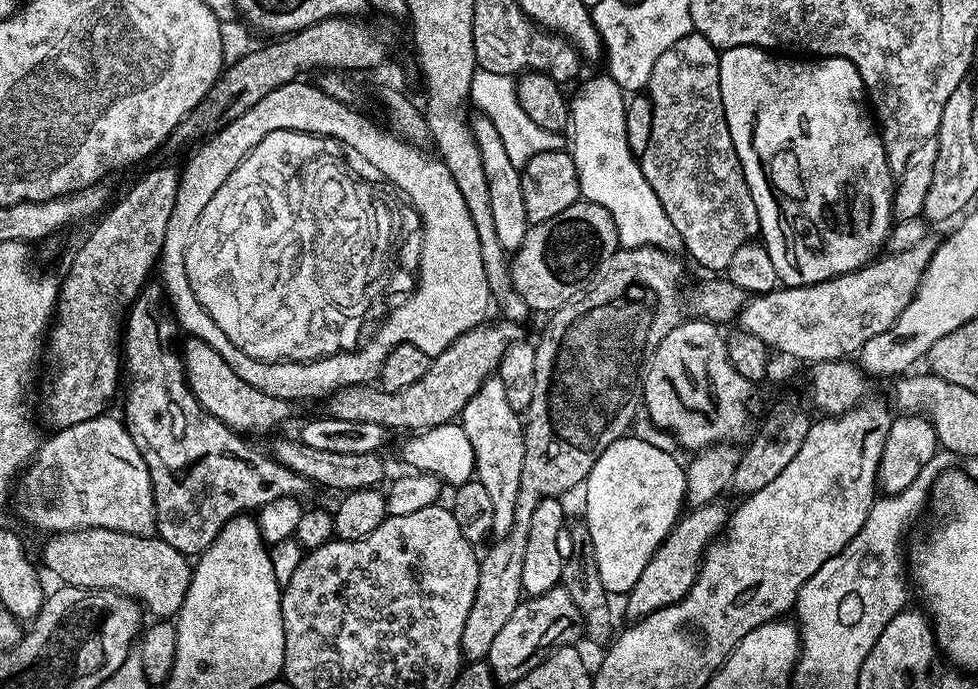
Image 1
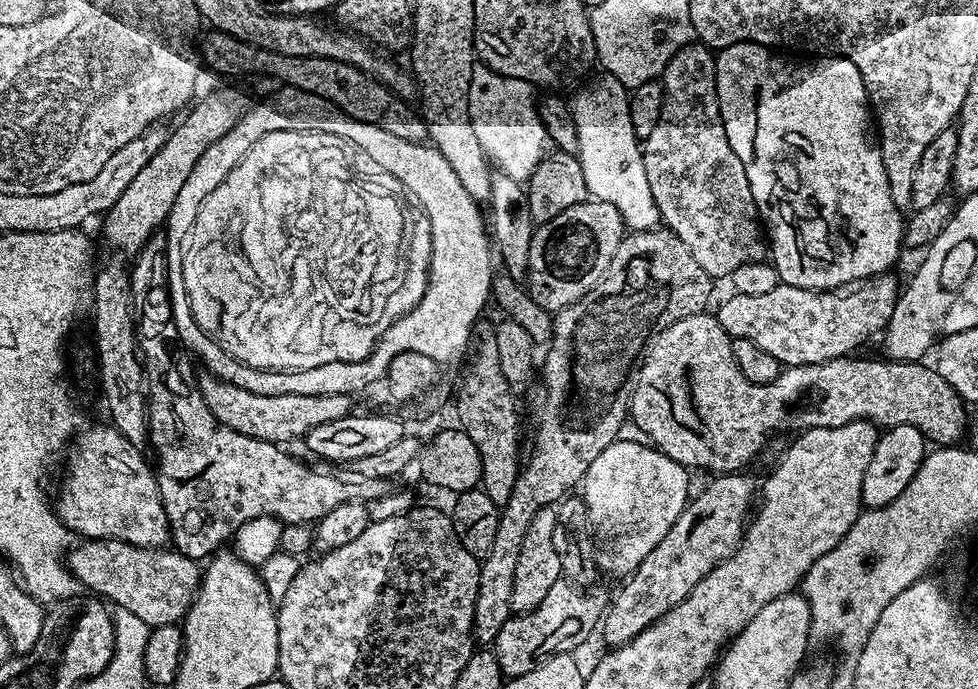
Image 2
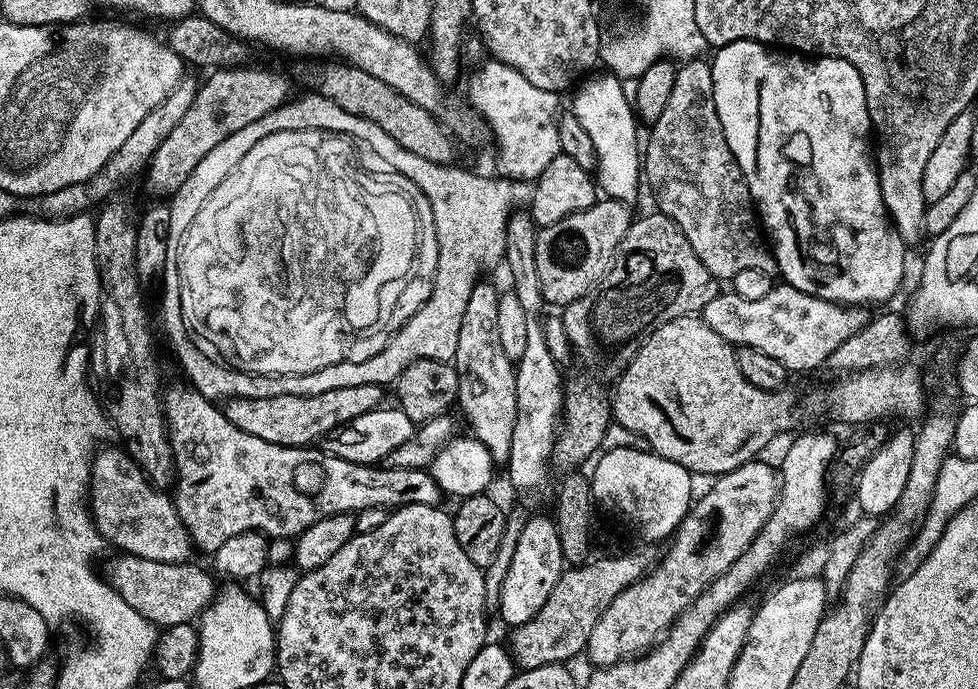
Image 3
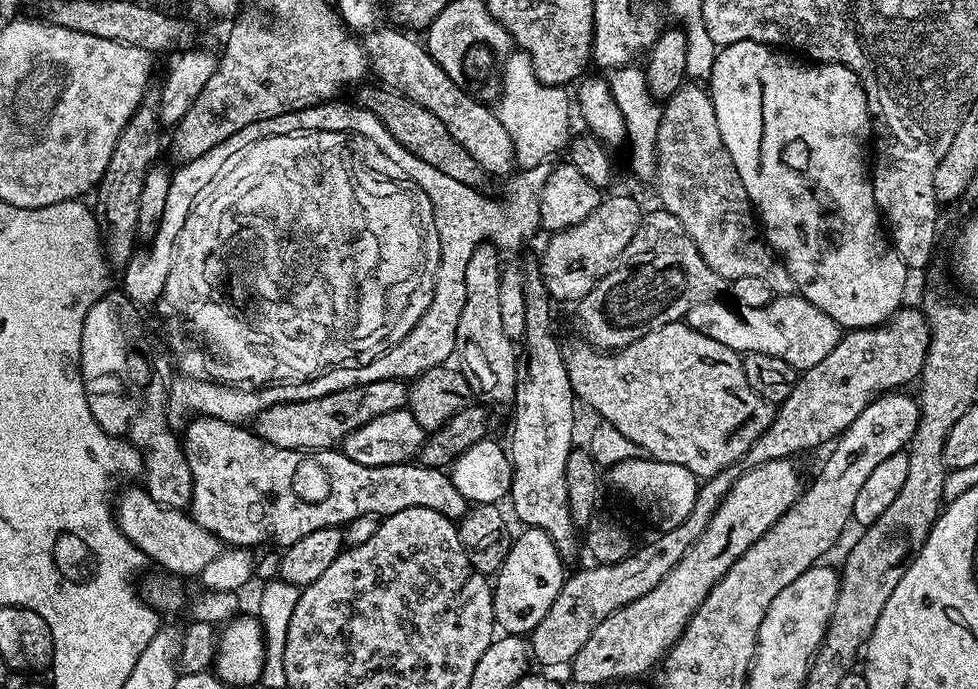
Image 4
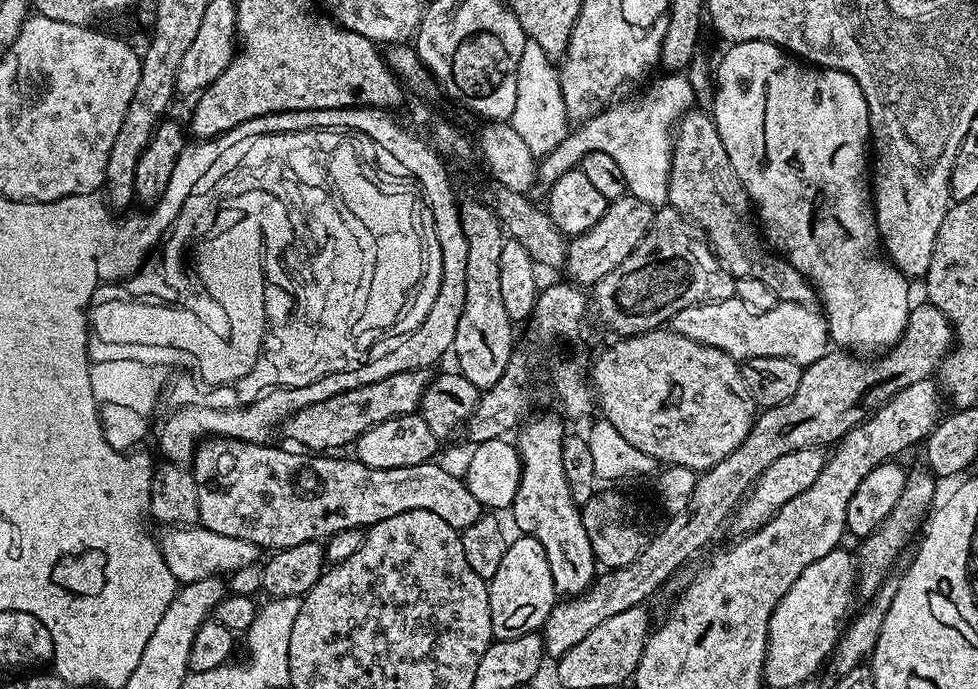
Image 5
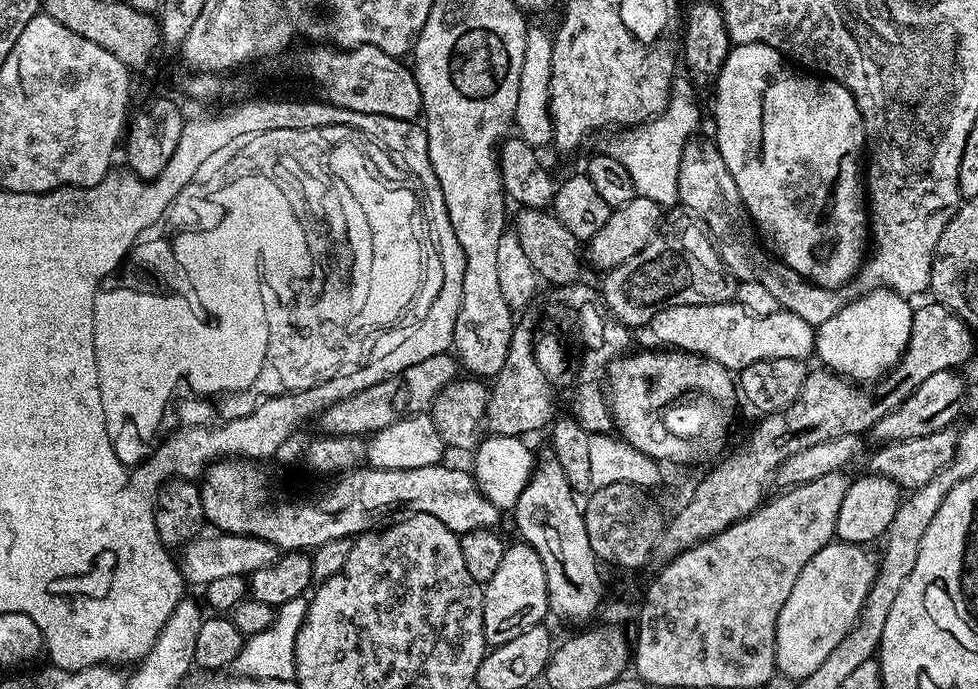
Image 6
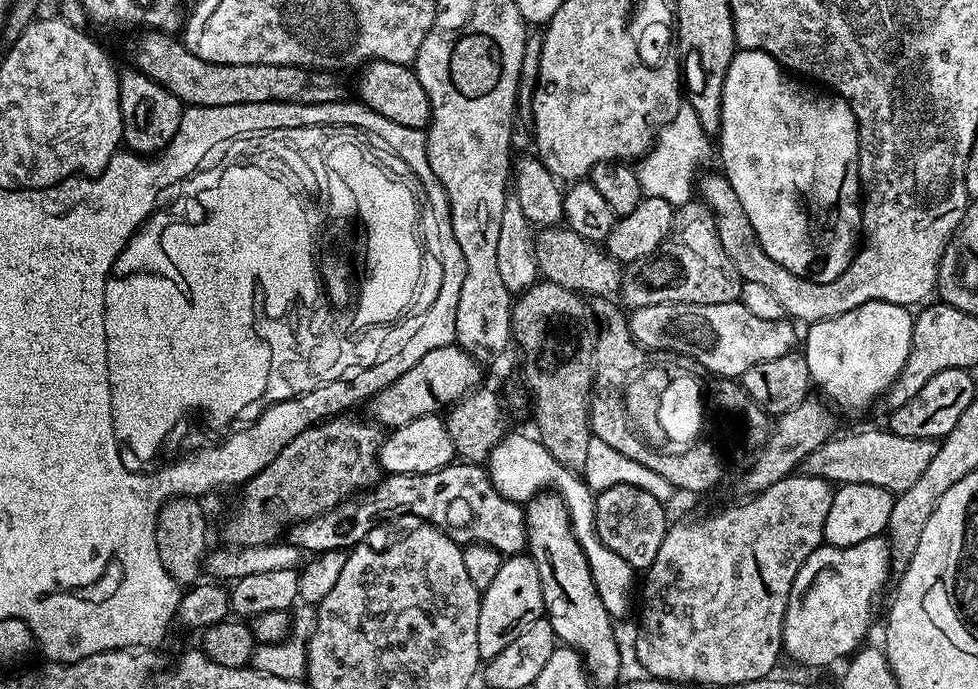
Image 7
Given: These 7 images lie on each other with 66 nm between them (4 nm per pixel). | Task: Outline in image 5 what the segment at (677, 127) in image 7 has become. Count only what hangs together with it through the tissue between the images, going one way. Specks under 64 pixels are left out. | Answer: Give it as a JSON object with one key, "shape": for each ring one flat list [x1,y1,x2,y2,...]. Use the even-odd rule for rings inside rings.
{"shape":[[664,74,661,75,661,80,656,80,652,85,649,86,648,89,645,90,644,93,641,94,637,100,624,100,621,104,613,103,611,106,613,108,608,108,603,112,603,110,597,111,595,114,587,117,583,121,584,124,581,128,573,127,571,131,569,131,568,135,563,138,562,142,559,142,558,146,555,146,554,150,550,150,547,156,543,157,539,161,537,170,536,170,536,179,538,181,539,187,541,189,547,190,551,188,554,182,558,182,558,178,562,178,562,174,566,174,570,170,574,170,575,168,579,168,580,160,582,158,586,158,586,154,590,154,591,152,601,152,602,154,610,154,610,158,614,158,614,162,616,165,622,169,622,175,626,177,626,186,628,187,627,195,633,196,634,198,638,198,642,202,646,202,651,206,654,210,657,208,665,207,668,204,668,187,670,186,670,166,672,165,672,138,676,131,677,124,680,123,680,119,684,117,684,115,689,112,689,110,693,107,692,104,696,100,696,92,692,89,692,84,687,80,687,75,684,74]]}

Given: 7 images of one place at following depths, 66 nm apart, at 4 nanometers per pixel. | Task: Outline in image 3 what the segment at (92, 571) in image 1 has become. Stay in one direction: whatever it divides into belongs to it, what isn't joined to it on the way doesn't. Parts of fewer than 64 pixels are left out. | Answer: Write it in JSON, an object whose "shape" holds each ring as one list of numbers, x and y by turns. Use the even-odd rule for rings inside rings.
{"shape":[[116,554,108,564,106,579,116,593,130,606,134,606,138,614,142,614,142,618,161,629,166,629,193,623,218,595,218,587,216,588,215,584,217,581,213,573,207,567,199,568,192,563,154,562,150,558]]}

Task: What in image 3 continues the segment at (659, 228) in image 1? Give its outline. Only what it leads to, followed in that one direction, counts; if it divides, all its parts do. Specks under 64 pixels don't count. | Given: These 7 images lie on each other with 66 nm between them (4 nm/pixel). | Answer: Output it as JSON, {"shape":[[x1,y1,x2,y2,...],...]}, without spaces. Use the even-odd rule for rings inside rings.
{"shape":[[593,75,575,89,571,115,582,122,582,130,586,130,586,134,590,134,590,142,594,142,594,179,599,191,613,200,632,202,640,184,642,188,642,144,636,141,638,120,620,77,603,75]]}

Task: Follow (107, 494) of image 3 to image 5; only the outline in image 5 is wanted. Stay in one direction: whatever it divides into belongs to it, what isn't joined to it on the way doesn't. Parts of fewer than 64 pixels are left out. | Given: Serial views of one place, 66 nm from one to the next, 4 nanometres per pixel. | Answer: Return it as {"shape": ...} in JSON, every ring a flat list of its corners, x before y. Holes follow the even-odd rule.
{"shape":[[172,526,163,537,159,537,160,553,170,566,170,574,181,584,202,582,202,578,211,576,223,577,243,567,257,563,261,559,262,550,254,542,246,542,246,538,230,538,226,534,214,534,214,530,203,526]]}

